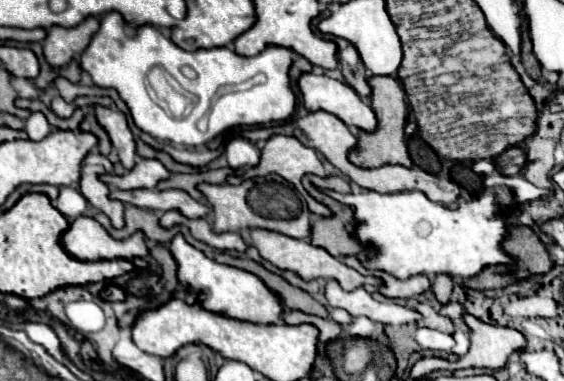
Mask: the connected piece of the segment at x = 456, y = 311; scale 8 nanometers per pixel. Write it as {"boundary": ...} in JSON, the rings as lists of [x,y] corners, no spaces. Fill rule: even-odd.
{"boundary":[[[449,302],[449,304],[441,306],[439,314],[443,314],[443,316],[451,318],[455,326],[459,326],[459,328],[463,326],[463,314],[465,314],[465,310],[463,310],[463,306],[461,306],[459,302]]]}

